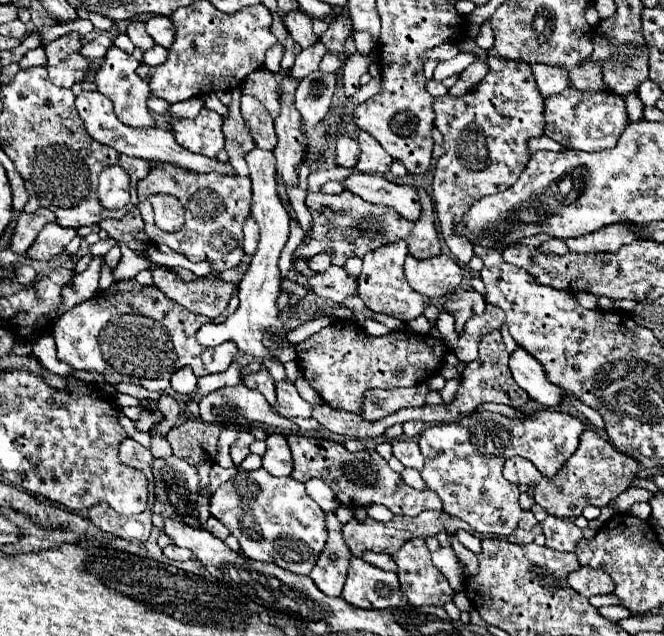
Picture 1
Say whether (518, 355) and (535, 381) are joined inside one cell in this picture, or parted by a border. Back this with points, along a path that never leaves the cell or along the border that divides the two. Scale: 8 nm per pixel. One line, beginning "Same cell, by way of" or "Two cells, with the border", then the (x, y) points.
Same cell, by way of (524, 368)

